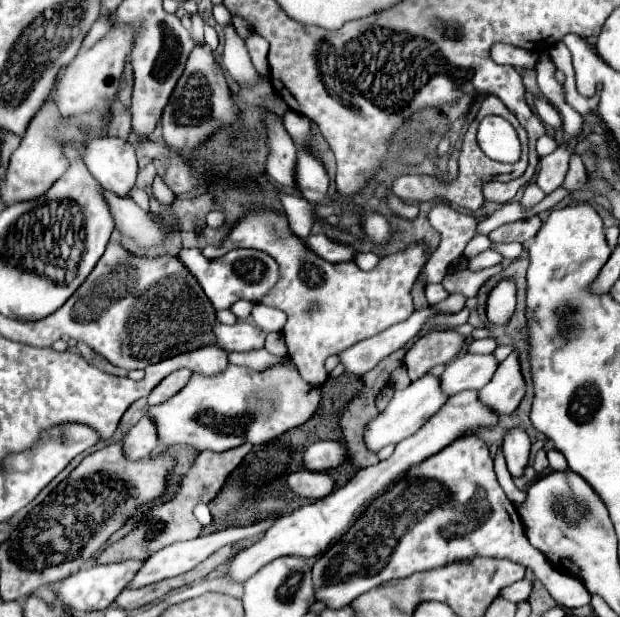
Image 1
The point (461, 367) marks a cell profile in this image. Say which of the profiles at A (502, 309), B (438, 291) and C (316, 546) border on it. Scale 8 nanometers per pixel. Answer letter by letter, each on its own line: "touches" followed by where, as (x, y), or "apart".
A: apart
B: apart
C: touches (463, 391)

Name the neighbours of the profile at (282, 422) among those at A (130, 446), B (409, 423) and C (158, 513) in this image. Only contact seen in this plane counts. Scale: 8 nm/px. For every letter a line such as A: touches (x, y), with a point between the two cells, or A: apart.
A: touches (155, 429)
B: apart
C: touches (226, 449)

